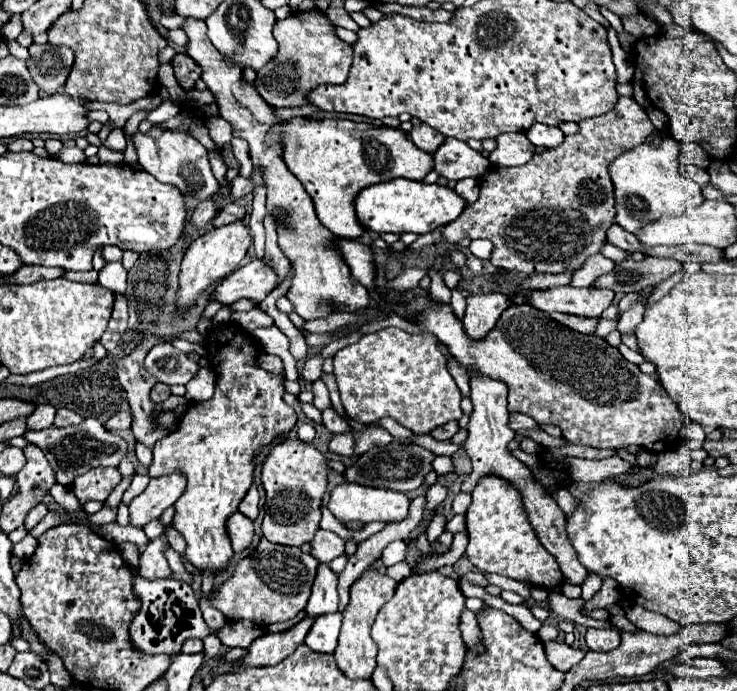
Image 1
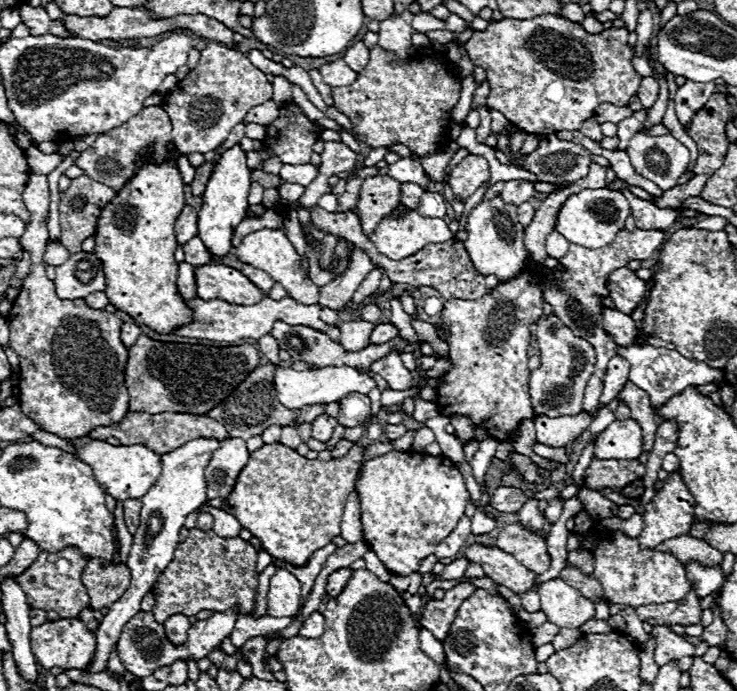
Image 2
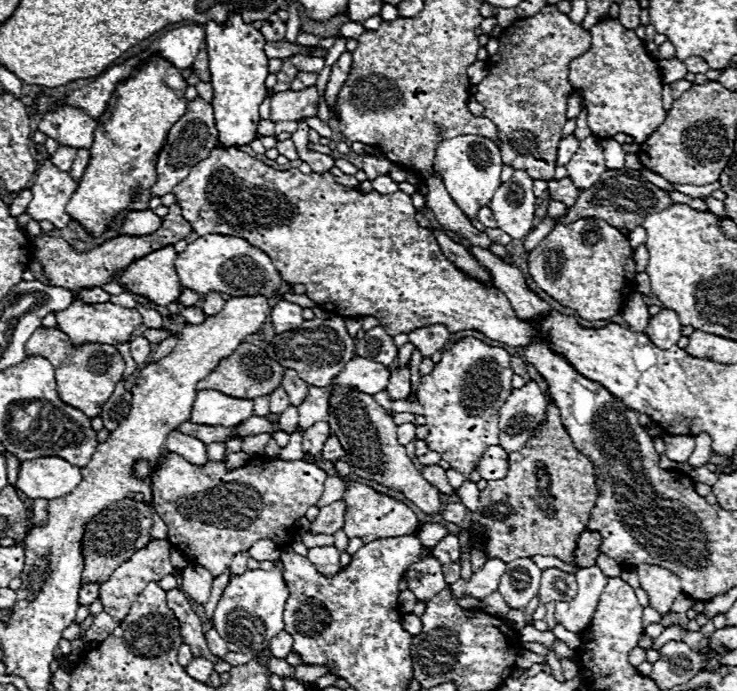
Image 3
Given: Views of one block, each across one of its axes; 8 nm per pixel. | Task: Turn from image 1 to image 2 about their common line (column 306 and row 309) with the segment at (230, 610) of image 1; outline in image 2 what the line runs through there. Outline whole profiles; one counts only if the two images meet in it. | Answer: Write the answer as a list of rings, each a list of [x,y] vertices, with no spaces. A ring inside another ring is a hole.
[[[620,230],[620,234],[614,238],[612,244],[600,248],[600,250],[588,250],[584,246],[570,246],[568,254],[564,258],[560,258],[560,262],[564,264],[566,272],[556,272],[554,274],[558,278],[564,280],[564,288],[562,290],[554,290],[554,288],[544,288],[544,298],[546,302],[554,308],[554,314],[580,338],[586,338],[594,348],[596,348],[596,368],[592,378],[588,380],[586,392],[584,392],[584,410],[582,412],[596,412],[600,410],[600,394],[602,394],[602,386],[604,386],[604,372],[606,372],[606,364],[612,356],[616,356],[614,348],[616,342],[604,332],[602,328],[602,300],[598,296],[608,296],[606,290],[606,278],[612,270],[616,268],[624,268],[628,266],[630,260],[646,260],[652,258],[656,254],[656,250],[660,248],[660,244],[664,242],[664,234],[658,230]]]

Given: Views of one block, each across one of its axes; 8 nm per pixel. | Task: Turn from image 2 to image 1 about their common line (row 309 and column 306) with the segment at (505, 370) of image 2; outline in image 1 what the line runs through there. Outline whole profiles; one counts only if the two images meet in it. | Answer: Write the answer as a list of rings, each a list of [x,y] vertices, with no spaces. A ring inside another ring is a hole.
[[[284,440],[274,446],[262,466],[262,484],[266,490],[266,516],[262,536],[284,546],[302,546],[320,530],[320,504],[326,490],[326,460],[302,440]]]

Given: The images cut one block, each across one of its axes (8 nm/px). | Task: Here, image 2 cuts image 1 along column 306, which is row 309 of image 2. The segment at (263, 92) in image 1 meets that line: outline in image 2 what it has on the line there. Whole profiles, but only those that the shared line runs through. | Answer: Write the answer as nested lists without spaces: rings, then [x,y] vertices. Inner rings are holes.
[[[30,174],[22,198],[24,204],[28,204],[32,220],[20,236],[20,246],[30,252],[32,266],[22,292],[12,304],[12,314],[6,318],[10,328],[10,348],[20,358],[20,408],[50,434],[64,440],[84,438],[98,426],[120,422],[128,412],[128,390],[124,386],[128,350],[120,340],[122,320],[106,310],[92,310],[82,298],[58,298],[54,282],[46,278],[44,264],[50,204],[48,178]]]

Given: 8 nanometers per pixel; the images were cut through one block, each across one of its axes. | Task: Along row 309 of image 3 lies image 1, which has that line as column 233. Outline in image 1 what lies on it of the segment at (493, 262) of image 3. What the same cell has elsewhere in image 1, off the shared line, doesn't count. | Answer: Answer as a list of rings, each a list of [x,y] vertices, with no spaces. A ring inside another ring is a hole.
[[[234,512],[226,520],[226,530],[228,530],[228,538],[232,542],[232,550],[234,552],[240,552],[246,546],[250,546],[252,534],[254,534],[254,526],[252,526],[252,520],[248,520],[242,512]]]

